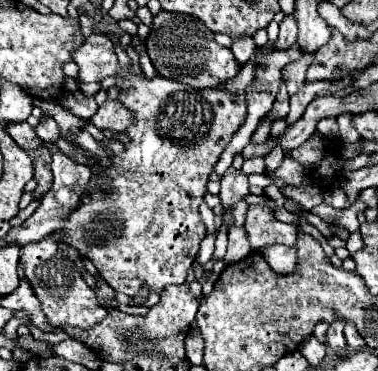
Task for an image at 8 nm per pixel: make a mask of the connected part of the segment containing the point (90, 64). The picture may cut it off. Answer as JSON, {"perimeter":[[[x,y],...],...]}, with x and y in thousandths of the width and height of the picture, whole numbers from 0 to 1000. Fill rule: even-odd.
{"perimeter":[[[241,92],[225,113],[188,140],[193,167],[209,178],[209,221],[267,221],[304,199],[304,135],[294,108],[272,92]]]}

